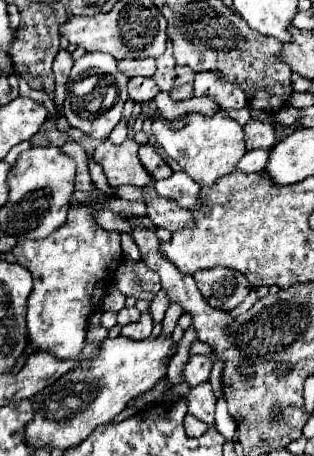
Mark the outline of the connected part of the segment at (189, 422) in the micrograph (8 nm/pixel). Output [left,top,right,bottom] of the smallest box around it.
[185,415,205,437]

